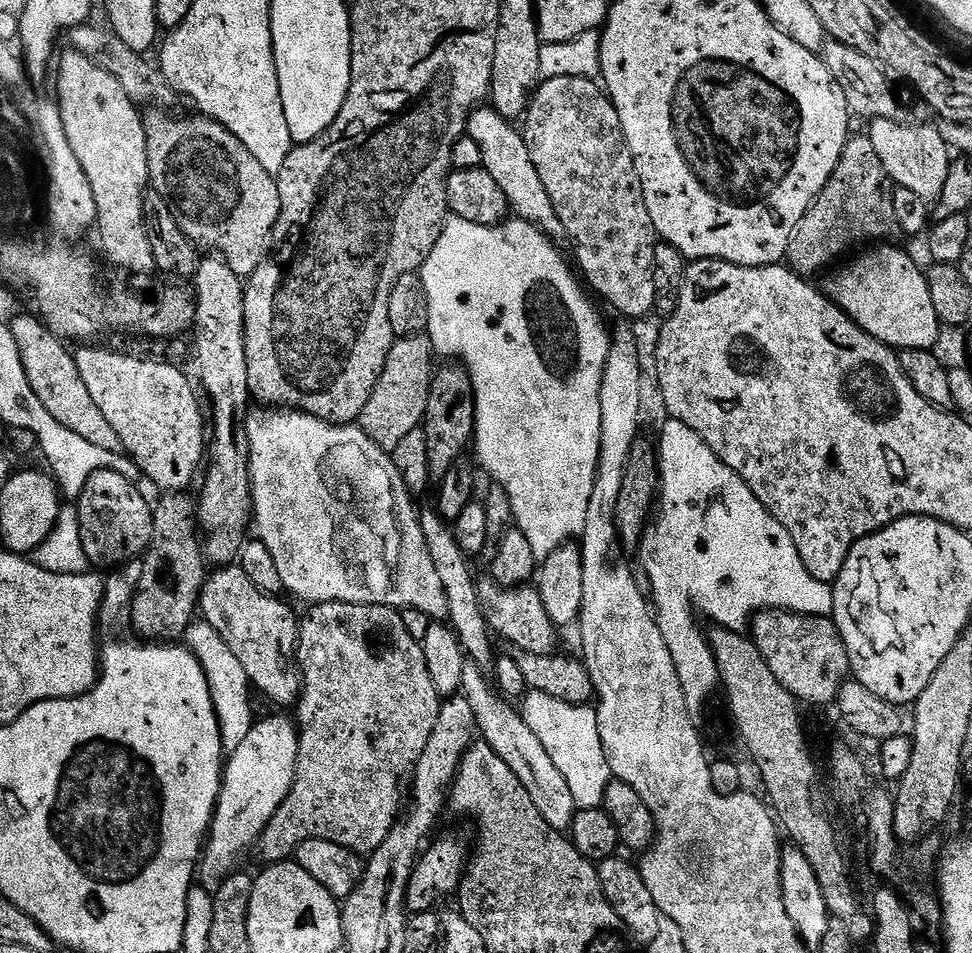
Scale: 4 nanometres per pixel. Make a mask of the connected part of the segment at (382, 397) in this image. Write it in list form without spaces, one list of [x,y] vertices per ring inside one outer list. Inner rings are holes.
[[[427,335],[405,336],[397,339],[395,343],[393,343],[390,354],[386,358],[386,366],[374,386],[374,394],[370,398],[370,402],[366,402],[366,410],[362,410],[358,421],[360,429],[363,430],[383,452],[393,453],[402,438],[406,437],[406,434],[410,434],[411,431],[419,429],[421,425],[423,425],[424,415],[426,414],[426,402],[428,401],[430,386],[432,385],[434,375],[432,360],[434,361],[432,341],[428,339]]]

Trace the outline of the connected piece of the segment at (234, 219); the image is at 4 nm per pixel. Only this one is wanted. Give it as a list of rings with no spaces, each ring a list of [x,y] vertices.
[[[152,110],[149,111],[150,114],[148,116],[145,115],[143,117],[144,121],[144,129],[146,130],[146,158],[148,159],[148,183],[150,185],[151,191],[156,192],[160,195],[160,197],[164,200],[164,204],[166,206],[170,206],[170,214],[174,214],[174,218],[178,222],[178,226],[182,230],[182,234],[186,234],[186,238],[190,240],[190,242],[196,245],[197,249],[203,250],[205,248],[205,253],[215,254],[220,257],[221,260],[225,260],[227,264],[230,266],[230,270],[234,272],[234,274],[241,278],[247,278],[254,274],[254,270],[258,270],[258,266],[260,263],[264,261],[264,257],[270,247],[270,241],[272,240],[272,232],[276,229],[276,223],[278,222],[278,214],[280,213],[280,195],[278,194],[278,186],[276,185],[277,177],[273,175],[271,172],[267,172],[266,170],[262,170],[262,164],[258,162],[256,158],[254,158],[254,154],[250,154],[250,150],[246,150],[246,146],[242,146],[242,142],[238,142],[238,138],[234,138],[234,134],[230,134],[230,130],[226,130],[226,126],[222,126],[216,120],[210,120],[207,116],[203,114],[191,114],[192,116],[188,116],[185,120],[179,120],[178,117],[172,116],[176,114],[169,114],[164,110]]]

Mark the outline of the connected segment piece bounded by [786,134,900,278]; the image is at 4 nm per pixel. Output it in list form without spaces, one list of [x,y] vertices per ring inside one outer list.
[[[866,134],[853,135],[844,144],[834,174],[830,174],[818,198],[810,210],[806,210],[802,222],[798,222],[790,238],[787,267],[798,276],[813,278],[823,268],[830,267],[839,256],[846,255],[855,244],[891,241],[891,236],[900,232],[894,218],[893,191],[893,182],[888,177],[886,166],[882,166],[882,158],[878,158],[874,151],[874,142],[870,142]]]

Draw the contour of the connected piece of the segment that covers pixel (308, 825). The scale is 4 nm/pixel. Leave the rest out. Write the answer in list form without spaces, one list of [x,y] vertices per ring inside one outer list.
[[[317,604],[309,612],[312,613],[310,613],[305,620],[303,617],[303,619],[299,621],[298,639],[296,642],[296,658],[300,665],[300,675],[302,677],[300,698],[294,708],[294,711],[296,711],[296,716],[294,715],[294,723],[297,732],[300,734],[300,737],[298,738],[298,758],[296,759],[296,777],[292,783],[291,790],[288,791],[287,798],[282,802],[282,806],[278,806],[276,813],[268,819],[268,825],[264,827],[264,832],[259,838],[258,849],[260,848],[260,856],[262,859],[264,859],[263,863],[265,865],[278,864],[287,861],[289,857],[295,853],[296,847],[307,840],[325,840],[326,842],[334,842],[338,846],[348,848],[357,854],[371,854],[375,848],[382,846],[382,842],[390,834],[390,830],[398,823],[398,817],[402,812],[402,804],[400,808],[400,788],[398,785],[396,785],[396,771],[398,771],[399,768],[406,767],[407,764],[408,767],[415,766],[415,764],[418,762],[418,758],[422,754],[422,750],[426,750],[426,742],[430,738],[430,733],[434,731],[434,726],[438,723],[438,710],[440,709],[440,705],[442,703],[442,698],[438,694],[438,690],[434,690],[434,682],[430,679],[430,669],[426,667],[424,645],[421,643],[421,641],[415,640],[410,636],[409,631],[406,630],[401,613],[397,611],[397,609],[387,608],[386,606],[378,606],[377,604]]]

